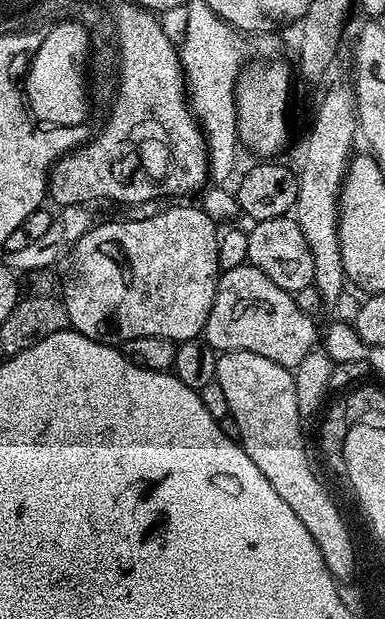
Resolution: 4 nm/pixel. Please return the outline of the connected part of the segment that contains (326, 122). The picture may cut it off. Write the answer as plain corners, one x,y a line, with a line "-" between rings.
351,85
332,86
321,100
320,107
312,118
312,127
308,130
308,139
304,142
304,160
300,166
298,165
298,200
294,211
298,228
302,228
302,234
306,236
306,244
310,244
310,252
314,256
314,285
328,304
336,302
338,296
346,290
342,255
339,252
339,204
344,175
348,170
349,159
354,154
352,141
355,138
357,141
356,96
353,87

